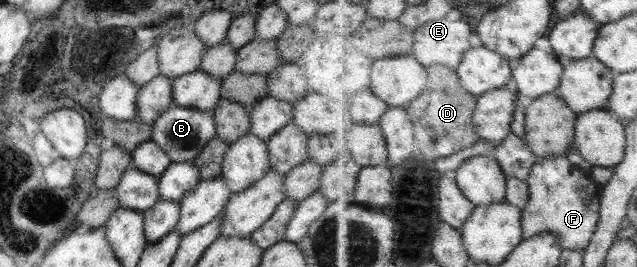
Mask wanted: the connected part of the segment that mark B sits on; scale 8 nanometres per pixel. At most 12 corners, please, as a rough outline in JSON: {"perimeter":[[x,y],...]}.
{"perimeter":[[174,104],[150,140],[172,162],[190,161],[214,135],[210,111]]}

